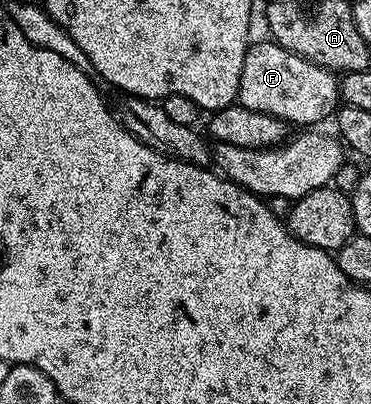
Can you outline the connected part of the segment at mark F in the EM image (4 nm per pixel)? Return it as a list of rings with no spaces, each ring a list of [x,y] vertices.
[[[257,41],[248,44],[245,63],[241,63],[238,104],[292,126],[299,125],[295,127],[318,126],[315,124],[322,117],[330,118],[336,112],[341,101],[341,81],[336,74],[281,47],[275,41]]]

